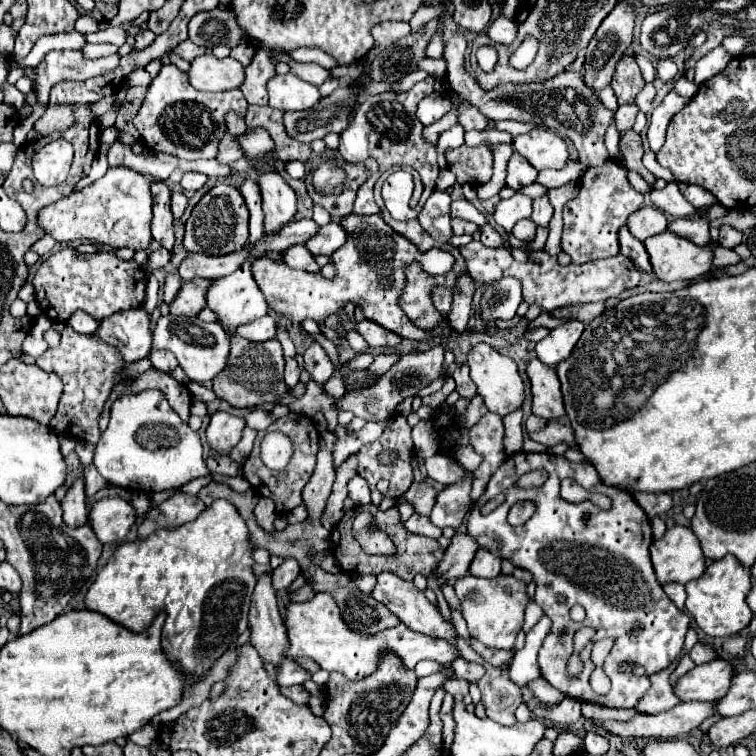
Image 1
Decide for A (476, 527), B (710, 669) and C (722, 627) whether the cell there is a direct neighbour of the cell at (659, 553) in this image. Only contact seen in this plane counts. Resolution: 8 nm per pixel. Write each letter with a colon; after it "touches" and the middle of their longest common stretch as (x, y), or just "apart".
A: touches (652, 564)
B: apart
C: touches (697, 577)

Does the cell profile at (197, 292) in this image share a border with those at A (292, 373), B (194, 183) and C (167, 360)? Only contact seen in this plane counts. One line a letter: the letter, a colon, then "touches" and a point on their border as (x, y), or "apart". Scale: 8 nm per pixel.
A: apart
B: apart
C: apart

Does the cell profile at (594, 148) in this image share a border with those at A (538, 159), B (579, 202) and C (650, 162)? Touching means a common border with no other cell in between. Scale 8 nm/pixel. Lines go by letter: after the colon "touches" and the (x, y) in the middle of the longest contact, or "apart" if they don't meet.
A: touches (548, 127)
B: touches (599, 165)
C: apart

